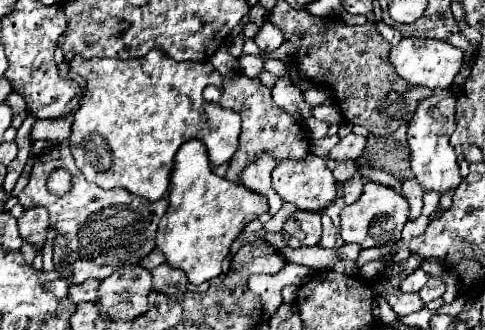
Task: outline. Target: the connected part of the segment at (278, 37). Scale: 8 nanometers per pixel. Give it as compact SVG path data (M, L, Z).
M266 21L266 25L262 25L262 29L258 31L258 35L254 37L256 45L264 51L264 53L272 53L276 51L286 39L284 39L284 33L272 23L272 21Z

